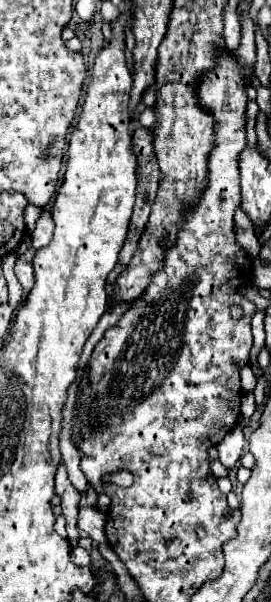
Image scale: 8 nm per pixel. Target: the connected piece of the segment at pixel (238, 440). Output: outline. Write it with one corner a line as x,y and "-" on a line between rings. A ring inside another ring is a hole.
236,427
236,429
232,429
232,431
216,445
216,449
218,449
218,459
220,459
220,463
222,463
226,469
232,469
232,467
238,463
238,459
240,459
240,455
242,455
244,443
246,443
244,433
242,433
240,427

